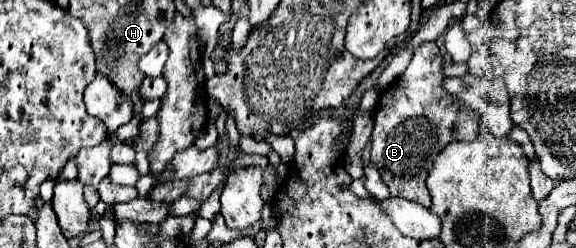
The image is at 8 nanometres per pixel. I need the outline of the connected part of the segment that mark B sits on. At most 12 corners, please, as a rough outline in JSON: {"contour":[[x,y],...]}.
{"contour":[[415,49],[373,109],[369,163],[393,197],[431,207],[425,179],[479,115],[443,89],[441,51]]}

